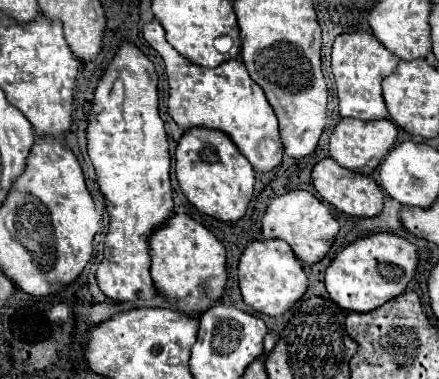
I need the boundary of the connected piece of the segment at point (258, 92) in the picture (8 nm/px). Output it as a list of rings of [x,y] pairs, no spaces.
[[[148,21],[144,25],[146,41],[162,55],[170,85],[168,97],[168,113],[182,127],[210,127],[220,129],[236,143],[240,153],[252,163],[256,171],[270,171],[280,165],[284,149],[278,135],[278,119],[258,83],[246,73],[246,67],[240,59],[228,59],[214,69],[200,67],[196,63],[186,61],[178,51],[170,47],[166,41],[166,31],[158,21]]]

